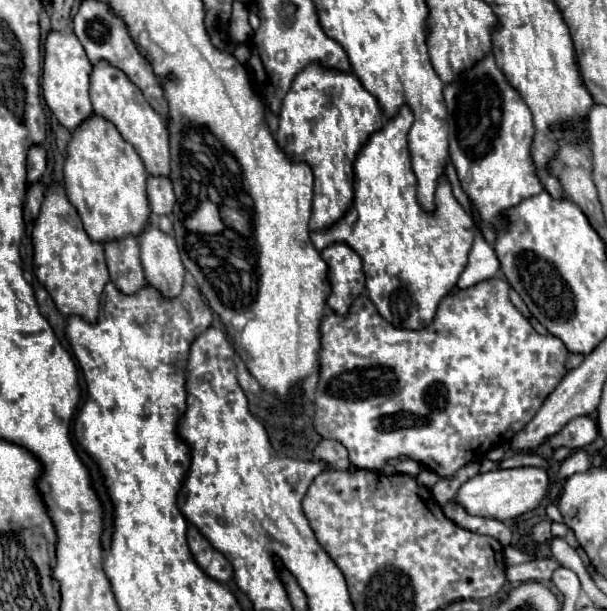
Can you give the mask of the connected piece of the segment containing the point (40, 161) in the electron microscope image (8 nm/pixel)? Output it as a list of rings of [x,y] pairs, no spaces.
[[[31,145],[29,155],[27,155],[27,179],[29,183],[37,181],[47,167],[47,153],[41,145]]]

